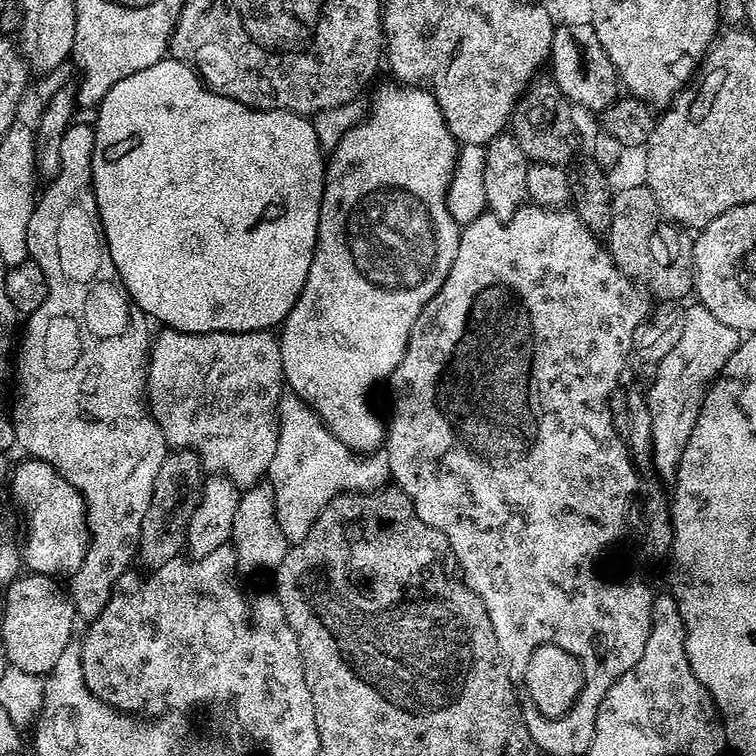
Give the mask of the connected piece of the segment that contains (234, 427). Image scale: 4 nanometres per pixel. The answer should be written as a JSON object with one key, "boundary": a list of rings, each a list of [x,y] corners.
{"boundary":[[[164,328],[155,333],[148,354],[148,410],[158,422],[162,434],[166,438],[169,449],[188,448],[197,452],[200,463],[209,473],[230,478],[230,482],[238,489],[253,488],[267,477],[270,461],[274,459],[274,450],[278,450],[278,430],[280,422],[276,411],[280,395],[286,390],[284,371],[282,370],[282,354],[280,342],[275,331],[266,332],[179,332],[173,328]]]}

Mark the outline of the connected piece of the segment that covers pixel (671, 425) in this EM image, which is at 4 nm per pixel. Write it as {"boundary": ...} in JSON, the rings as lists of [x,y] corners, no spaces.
{"boundary":[[[692,302],[684,308],[682,339],[655,365],[656,381],[646,388],[652,435],[650,464],[656,467],[662,479],[671,481],[675,477],[682,462],[682,450],[686,450],[686,442],[690,442],[690,430],[694,430],[694,422],[698,422],[700,404],[713,380],[723,373],[734,350],[738,350],[741,339],[741,332],[726,326],[726,322],[718,322],[704,304]]]}

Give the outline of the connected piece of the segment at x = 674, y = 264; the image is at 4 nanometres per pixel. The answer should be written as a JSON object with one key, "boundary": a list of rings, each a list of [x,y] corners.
{"boundary":[[[643,183],[633,188],[624,188],[612,197],[612,213],[610,214],[610,230],[606,233],[606,247],[612,255],[613,262],[631,280],[636,281],[641,289],[656,302],[680,302],[683,296],[693,291],[692,286],[692,241],[683,227],[677,226],[664,215],[658,206],[652,191]]]}

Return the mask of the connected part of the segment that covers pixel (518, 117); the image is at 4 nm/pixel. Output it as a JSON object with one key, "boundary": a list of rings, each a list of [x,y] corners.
{"boundary":[[[537,78],[524,89],[512,112],[510,134],[529,161],[537,164],[567,165],[577,159],[580,140],[576,137],[573,105],[550,78]]]}

